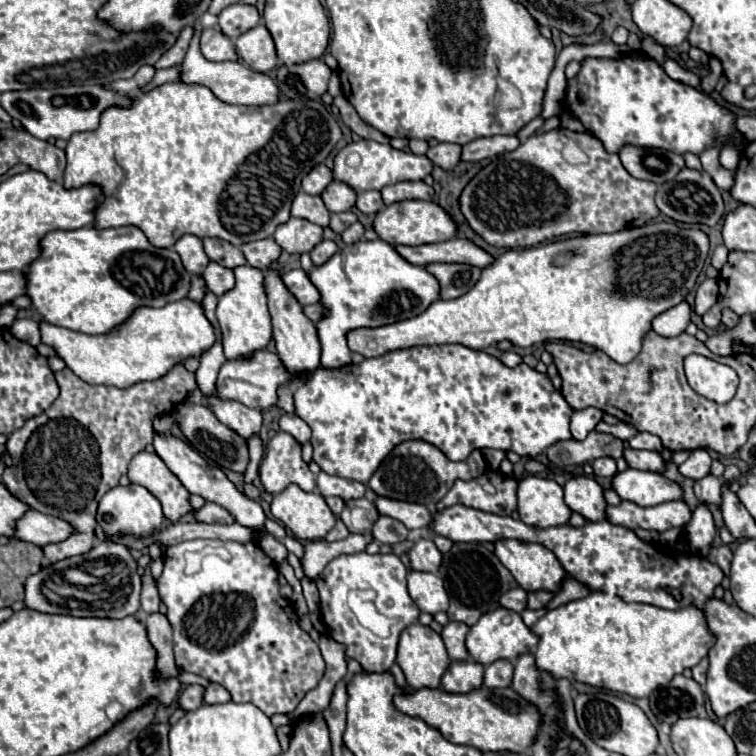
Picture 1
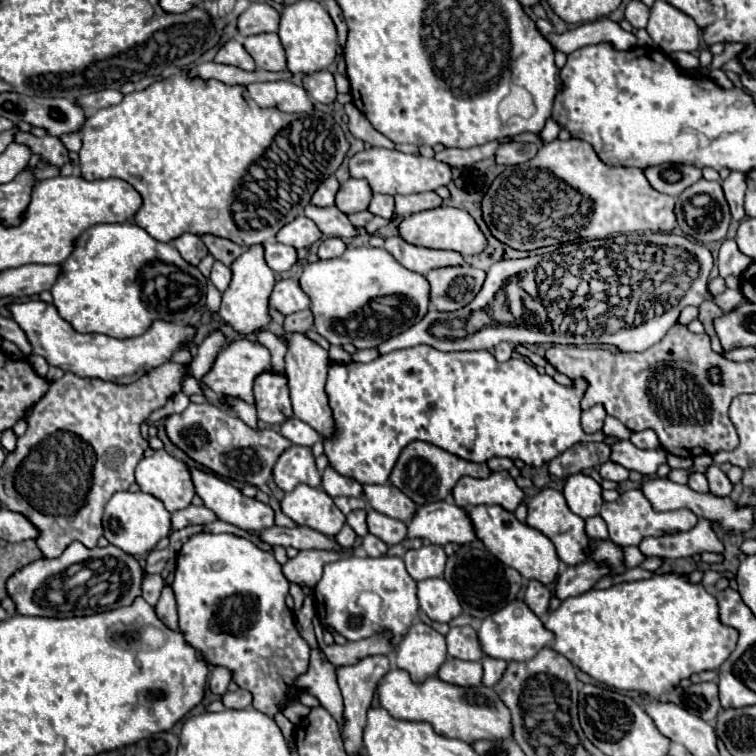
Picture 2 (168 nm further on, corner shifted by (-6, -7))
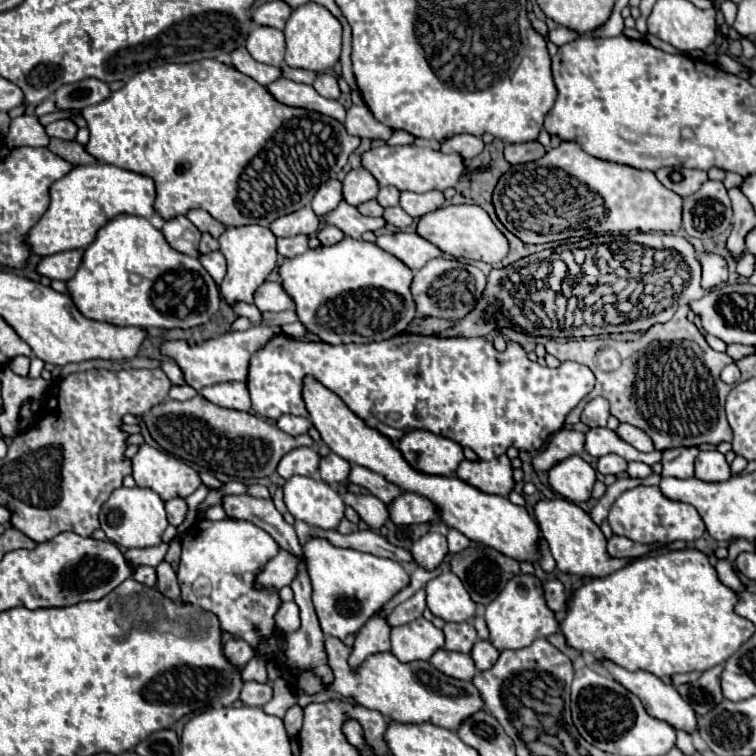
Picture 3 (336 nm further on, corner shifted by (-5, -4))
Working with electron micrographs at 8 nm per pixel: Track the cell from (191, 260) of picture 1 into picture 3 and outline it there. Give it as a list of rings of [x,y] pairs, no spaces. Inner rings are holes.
[[[184,215],[166,221],[162,227],[162,233],[172,249],[190,257],[198,257],[200,231]]]

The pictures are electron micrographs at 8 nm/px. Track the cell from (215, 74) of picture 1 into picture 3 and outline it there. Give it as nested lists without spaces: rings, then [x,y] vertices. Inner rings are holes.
[[[276,79],[274,83],[270,83],[268,87],[268,93],[288,105],[288,107],[302,107],[302,109],[310,109],[310,111],[316,111],[316,113],[322,113],[322,115],[328,115],[328,117],[334,117],[336,121],[344,121],[346,117],[346,109],[338,103],[338,101],[332,101],[332,99],[326,99],[326,97],[320,97],[312,85],[306,85],[306,83],[296,83],[296,81],[290,81],[290,79]]]

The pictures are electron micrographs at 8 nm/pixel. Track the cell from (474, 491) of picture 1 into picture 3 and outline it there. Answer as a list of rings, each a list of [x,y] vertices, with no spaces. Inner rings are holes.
[[[500,455],[492,461],[476,461],[476,463],[464,459],[456,471],[456,477],[490,495],[506,497],[514,489],[512,465],[506,455]]]

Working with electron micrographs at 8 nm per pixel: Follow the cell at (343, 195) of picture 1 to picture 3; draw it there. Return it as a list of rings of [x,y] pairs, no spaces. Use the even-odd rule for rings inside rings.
[[[362,167],[352,169],[344,177],[342,185],[344,185],[344,201],[350,203],[350,205],[354,205],[354,207],[358,207],[360,203],[366,203],[366,201],[374,199],[376,193],[378,193],[376,179],[366,169],[362,169]]]

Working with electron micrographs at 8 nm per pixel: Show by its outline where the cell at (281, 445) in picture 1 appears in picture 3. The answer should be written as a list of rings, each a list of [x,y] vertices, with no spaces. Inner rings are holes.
[[[298,447],[286,453],[278,463],[278,473],[284,479],[290,479],[292,475],[316,475],[320,457],[312,447]]]

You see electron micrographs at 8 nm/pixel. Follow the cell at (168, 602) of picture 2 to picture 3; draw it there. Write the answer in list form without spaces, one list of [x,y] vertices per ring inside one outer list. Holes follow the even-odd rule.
[[[162,561],[158,567],[156,567],[156,573],[158,573],[158,591],[164,595],[164,597],[168,597],[168,599],[172,599],[174,603],[178,603],[180,601],[180,585],[178,585],[178,581],[176,581],[176,573],[174,573],[174,569],[166,563],[166,561]]]

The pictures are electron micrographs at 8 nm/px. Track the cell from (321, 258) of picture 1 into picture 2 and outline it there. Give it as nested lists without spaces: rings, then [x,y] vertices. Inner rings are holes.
[[[325,238],[319,248],[317,248],[317,254],[319,258],[337,258],[345,252],[345,242],[341,238]]]

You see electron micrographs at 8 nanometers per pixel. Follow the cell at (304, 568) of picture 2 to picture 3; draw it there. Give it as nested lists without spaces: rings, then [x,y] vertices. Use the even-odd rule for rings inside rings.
[[[284,549],[266,563],[266,567],[258,575],[258,587],[266,589],[282,589],[294,581],[298,575],[298,561],[304,561],[302,557],[294,557],[292,553],[286,553]]]

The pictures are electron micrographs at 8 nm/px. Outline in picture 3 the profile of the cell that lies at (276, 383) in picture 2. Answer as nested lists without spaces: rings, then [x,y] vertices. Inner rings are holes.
[[[402,333],[394,335],[388,341],[380,341],[380,343],[368,343],[368,345],[328,345],[328,343],[302,343],[302,341],[292,341],[286,335],[276,335],[272,337],[258,353],[254,353],[254,357],[250,359],[250,373],[248,373],[248,391],[252,397],[252,409],[256,415],[260,417],[268,417],[268,419],[278,419],[282,413],[284,415],[302,415],[306,417],[306,409],[302,403],[302,375],[306,373],[314,373],[314,377],[328,387],[330,391],[334,391],[344,403],[346,407],[356,415],[362,417],[362,421],[366,421],[366,425],[370,425],[372,429],[378,429],[384,437],[390,437],[392,443],[398,443],[406,433],[410,433],[412,429],[426,429],[432,431],[436,435],[442,435],[446,439],[456,441],[462,447],[470,447],[482,461],[492,461],[498,455],[504,455],[508,451],[508,447],[516,447],[518,451],[536,451],[540,449],[548,437],[552,437],[554,433],[558,433],[558,429],[564,429],[566,425],[566,415],[594,389],[594,373],[590,373],[590,369],[582,363],[574,363],[574,361],[566,361],[562,363],[558,369],[550,369],[550,367],[542,367],[534,361],[528,359],[526,351],[518,345],[518,343],[508,343],[506,351],[496,351],[494,345],[484,339],[484,337],[474,337],[474,339],[464,339],[464,337],[452,337],[452,339],[438,339],[438,337],[422,337],[422,335],[414,335],[414,333]]]

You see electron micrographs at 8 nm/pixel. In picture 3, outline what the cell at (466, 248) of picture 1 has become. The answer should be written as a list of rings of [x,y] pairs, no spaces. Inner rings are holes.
[[[402,231],[384,233],[378,237],[376,245],[392,253],[394,257],[398,257],[402,263],[406,263],[414,271],[418,271],[430,259],[444,255],[436,245],[422,239],[418,233],[402,233]]]

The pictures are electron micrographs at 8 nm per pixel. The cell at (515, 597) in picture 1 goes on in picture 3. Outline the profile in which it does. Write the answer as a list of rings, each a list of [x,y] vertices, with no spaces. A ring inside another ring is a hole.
[[[550,579],[550,581],[542,583],[542,589],[544,589],[546,605],[560,617],[564,613],[564,603],[566,603],[564,585],[560,581],[556,581],[556,579]]]

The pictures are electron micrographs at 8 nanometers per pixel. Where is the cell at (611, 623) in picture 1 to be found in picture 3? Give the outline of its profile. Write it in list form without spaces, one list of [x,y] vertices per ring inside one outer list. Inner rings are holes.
[[[660,551],[640,557],[620,571],[602,579],[592,579],[576,589],[566,599],[560,631],[566,637],[568,647],[590,653],[598,661],[608,659],[628,671],[648,671],[656,677],[706,671],[724,663],[754,633],[754,625],[734,613],[736,601],[736,593],[718,581],[716,569],[702,551]]]

